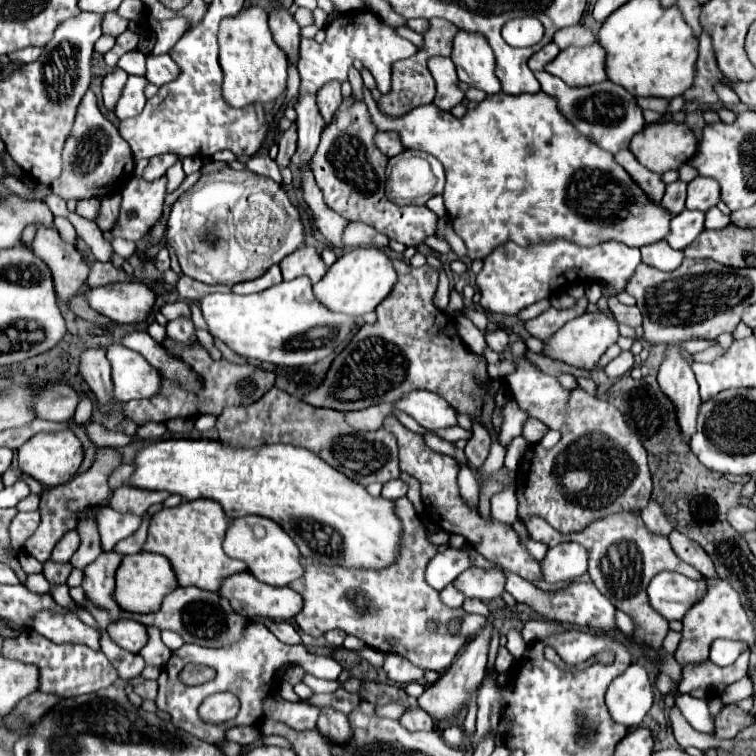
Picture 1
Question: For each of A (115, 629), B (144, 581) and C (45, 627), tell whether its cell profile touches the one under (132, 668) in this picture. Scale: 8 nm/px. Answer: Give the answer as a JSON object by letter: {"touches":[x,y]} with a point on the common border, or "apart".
{"A":{"touches":[119,645]},"B":"apart","C":{"touches":[100,640]}}

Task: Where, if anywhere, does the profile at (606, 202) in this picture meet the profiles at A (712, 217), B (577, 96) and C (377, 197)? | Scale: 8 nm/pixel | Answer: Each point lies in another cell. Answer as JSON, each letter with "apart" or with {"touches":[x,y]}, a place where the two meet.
{"A":"apart","B":{"touches":[573,125]},"C":{"touches":[369,114]}}

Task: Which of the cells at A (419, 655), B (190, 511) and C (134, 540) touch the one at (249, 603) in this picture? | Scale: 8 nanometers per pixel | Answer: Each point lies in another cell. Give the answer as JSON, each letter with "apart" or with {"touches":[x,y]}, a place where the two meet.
{"A":{"touches":[300,597]},"B":{"touches":[228,576]},"C":"apart"}

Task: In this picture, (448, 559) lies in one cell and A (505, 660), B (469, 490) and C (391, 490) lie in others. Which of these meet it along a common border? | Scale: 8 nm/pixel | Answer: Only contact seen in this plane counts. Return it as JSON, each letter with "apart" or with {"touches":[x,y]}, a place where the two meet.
{"A":"apart","B":"apart","C":"apart"}

